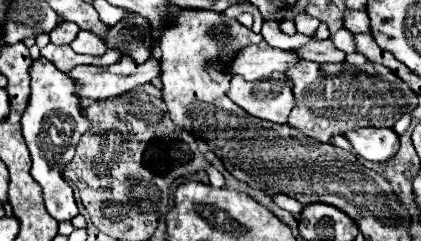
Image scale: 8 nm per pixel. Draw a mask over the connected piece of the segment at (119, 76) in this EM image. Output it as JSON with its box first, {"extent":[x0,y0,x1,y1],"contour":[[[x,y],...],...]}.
{"extent":[66,56,162,100],"contour":[[[122,56],[116,64],[106,66],[106,68],[102,68],[102,66],[74,66],[66,74],[78,84],[78,96],[92,98],[92,100],[106,100],[126,94],[136,86],[150,84],[154,78],[160,78],[160,64],[162,64],[162,60],[158,60],[154,56],[150,56],[144,64],[136,64],[134,60],[130,60],[130,56]]]}

